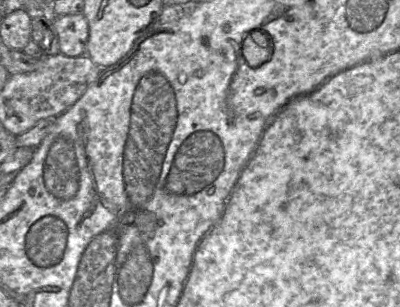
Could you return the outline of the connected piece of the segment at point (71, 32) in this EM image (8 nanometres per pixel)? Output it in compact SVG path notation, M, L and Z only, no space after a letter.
M83 14L55 16L54 26L59 39L59 53L70 57L86 54L89 26Z

